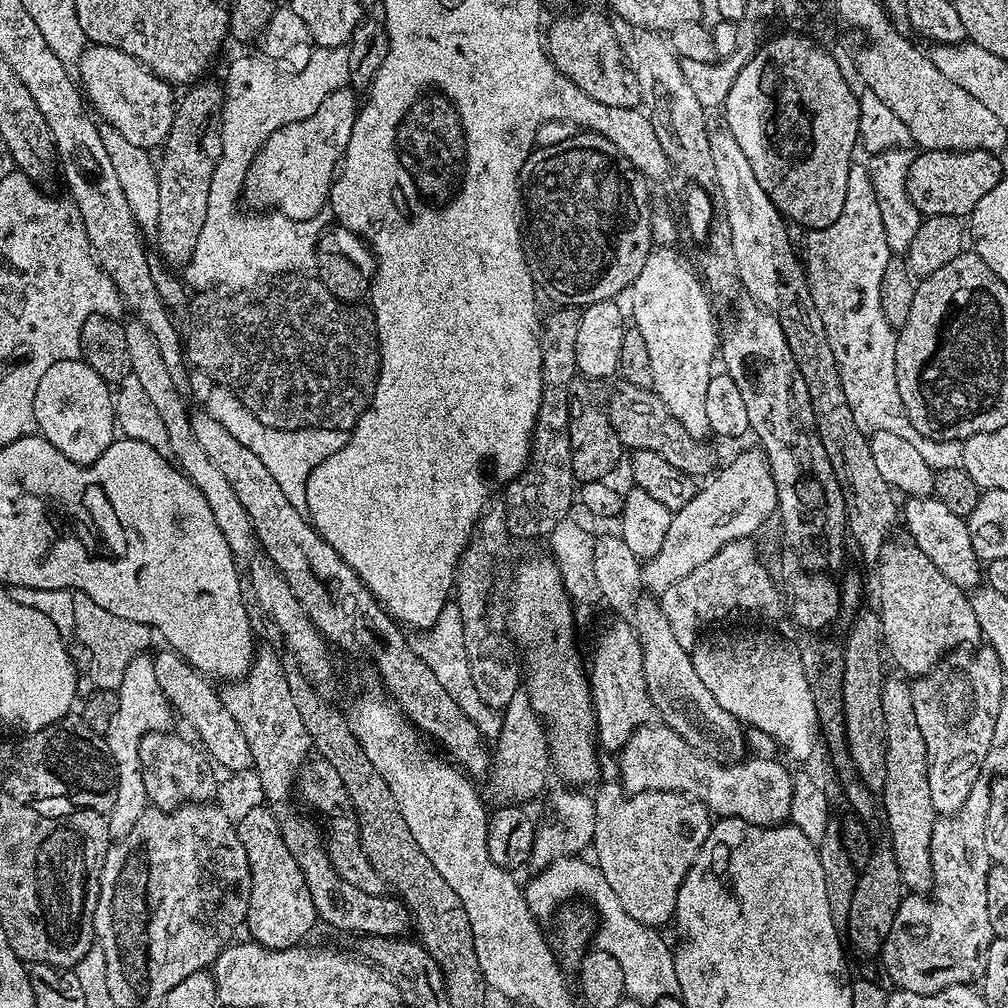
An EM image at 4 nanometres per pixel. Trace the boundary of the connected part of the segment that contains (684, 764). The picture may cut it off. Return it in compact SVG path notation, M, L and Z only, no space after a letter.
M663 722L639 728L619 749L619 783L625 792L685 792L700 800L713 817L733 816L751 824L775 826L792 815L794 779L779 764L779 759L749 758L745 764L719 764L700 753L695 744L686 742Z

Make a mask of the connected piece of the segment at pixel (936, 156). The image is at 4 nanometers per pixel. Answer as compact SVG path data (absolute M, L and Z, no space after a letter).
M934 148L921 151L919 154L913 157L912 165L908 167L908 197L920 211L921 217L971 217L974 206L978 206L978 202L982 202L982 197L990 194L990 190L994 190L994 186L998 186L998 182L1005 179L1006 176L1004 164L999 160L999 155L996 152L988 152L985 148L966 148L962 152Z

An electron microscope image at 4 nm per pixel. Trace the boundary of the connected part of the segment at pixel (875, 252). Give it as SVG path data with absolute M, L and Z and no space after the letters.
M853 163L848 172L846 203L842 206L842 214L838 214L838 218L834 218L834 222L824 228L813 227L809 232L812 233L804 244L803 255L806 257L810 294L814 298L818 318L822 318L822 326L826 326L826 338L830 342L830 350L834 350L834 362L838 362L838 374L842 378L842 390L846 394L846 402L850 402L850 410L865 425L872 424L873 429L898 434L910 442L933 470L961 467L964 463L963 447L954 440L931 440L914 430L898 394L898 378L894 374L897 333L890 326L890 322L886 322L886 314L882 314L882 274L890 259L890 249L886 242L886 230L882 226L882 214L878 210L872 179L863 163Z

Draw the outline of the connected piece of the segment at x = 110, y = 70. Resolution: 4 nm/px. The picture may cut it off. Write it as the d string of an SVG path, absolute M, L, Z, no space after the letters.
M101 44L85 47L78 61L79 83L87 99L105 116L111 127L118 129L122 138L145 150L159 149L168 137L172 119L176 113L173 85L156 76L144 63L117 48Z

